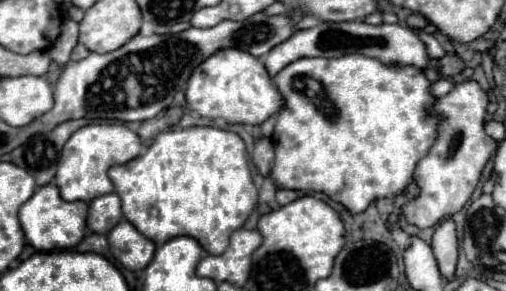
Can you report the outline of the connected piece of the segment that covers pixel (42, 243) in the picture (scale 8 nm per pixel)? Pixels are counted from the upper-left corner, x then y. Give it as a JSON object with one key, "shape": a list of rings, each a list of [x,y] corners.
{"shape":[[[47,183],[39,187],[31,199],[27,199],[19,209],[19,221],[25,233],[27,243],[31,243],[37,251],[57,251],[57,249],[71,249],[75,247],[85,233],[85,219],[87,219],[87,203],[83,201],[63,201],[59,195],[57,185]]]}

